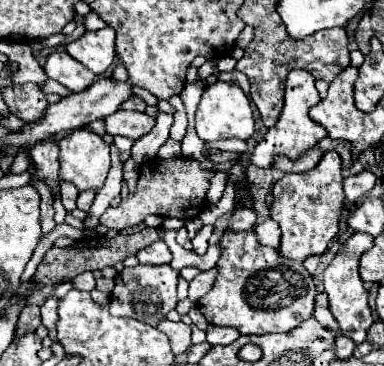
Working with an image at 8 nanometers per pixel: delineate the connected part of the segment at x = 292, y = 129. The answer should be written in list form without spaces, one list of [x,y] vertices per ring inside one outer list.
[[[296,69],[292,73],[288,73],[286,81],[284,81],[284,109],[282,109],[282,115],[278,117],[276,125],[268,129],[268,133],[264,135],[264,139],[254,147],[252,151],[252,163],[258,165],[258,167],[270,167],[272,165],[272,157],[276,153],[280,155],[286,155],[286,157],[300,157],[300,153],[306,153],[308,149],[312,149],[322,137],[326,137],[324,133],[324,127],[314,123],[310,117],[308,117],[308,109],[316,103],[320,103],[320,95],[314,87],[314,77],[310,73],[306,73],[304,69]]]

